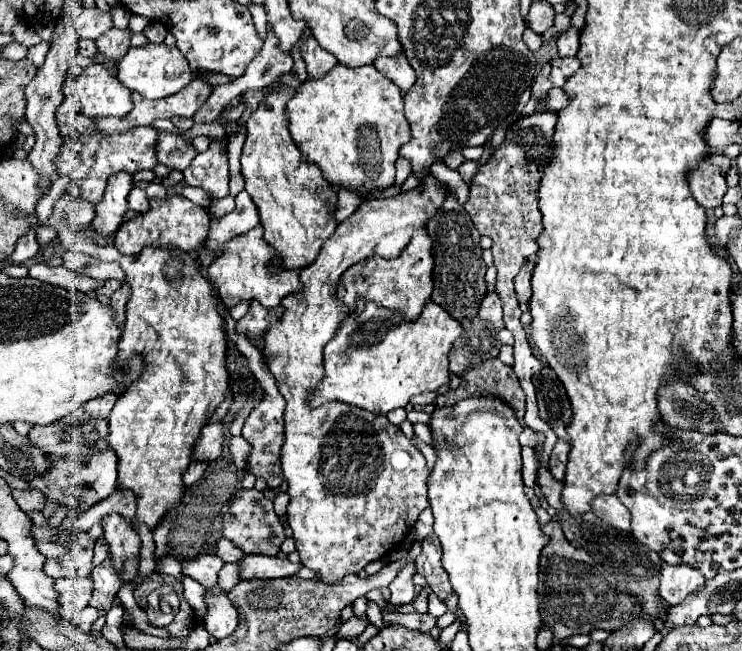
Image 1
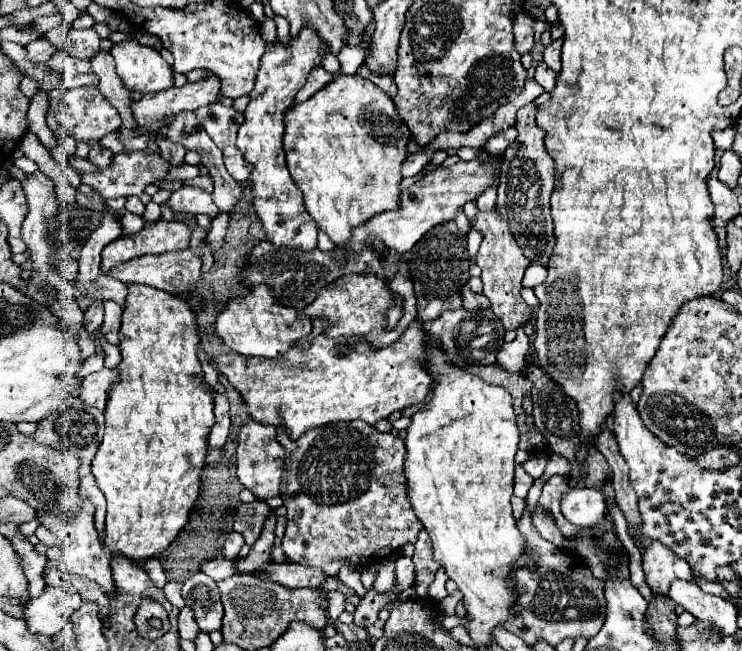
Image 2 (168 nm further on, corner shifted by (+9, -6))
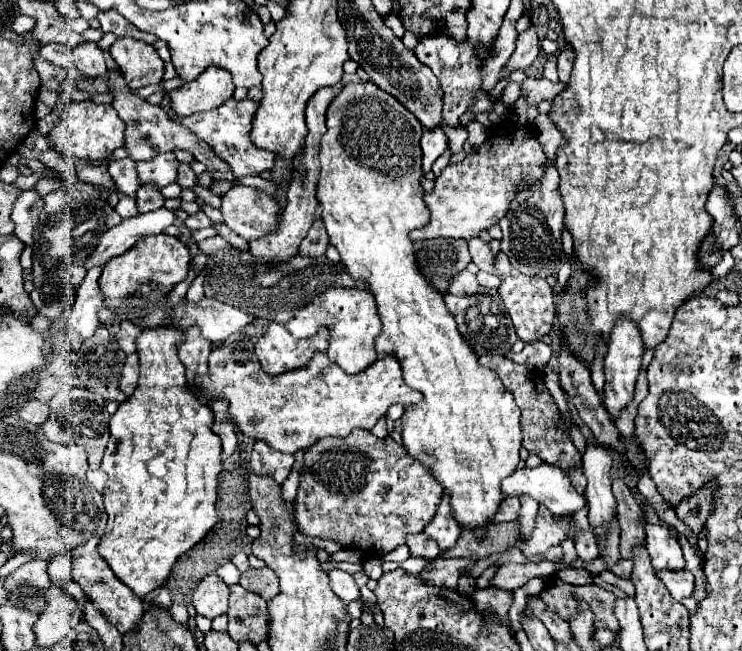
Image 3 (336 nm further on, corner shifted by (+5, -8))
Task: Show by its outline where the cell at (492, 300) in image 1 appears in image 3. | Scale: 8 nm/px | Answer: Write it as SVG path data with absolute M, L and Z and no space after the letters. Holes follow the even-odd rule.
M462 271L450 283L450 293L456 297L468 297L468 295L474 295L476 291L478 291L478 281L476 281L476 275L472 275L470 271Z

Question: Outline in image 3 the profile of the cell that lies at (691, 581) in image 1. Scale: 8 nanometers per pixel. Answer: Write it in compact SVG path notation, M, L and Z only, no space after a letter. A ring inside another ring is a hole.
M646 525L646 547L656 571L682 571L686 567L680 543L668 535L666 527Z

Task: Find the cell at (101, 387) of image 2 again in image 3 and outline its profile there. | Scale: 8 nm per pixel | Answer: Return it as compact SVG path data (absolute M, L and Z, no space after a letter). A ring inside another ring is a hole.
M132 353L126 357L126 363L124 363L124 369L122 369L122 375L120 375L120 391L124 395L132 395L134 389L136 389L136 383L138 383L138 355Z

